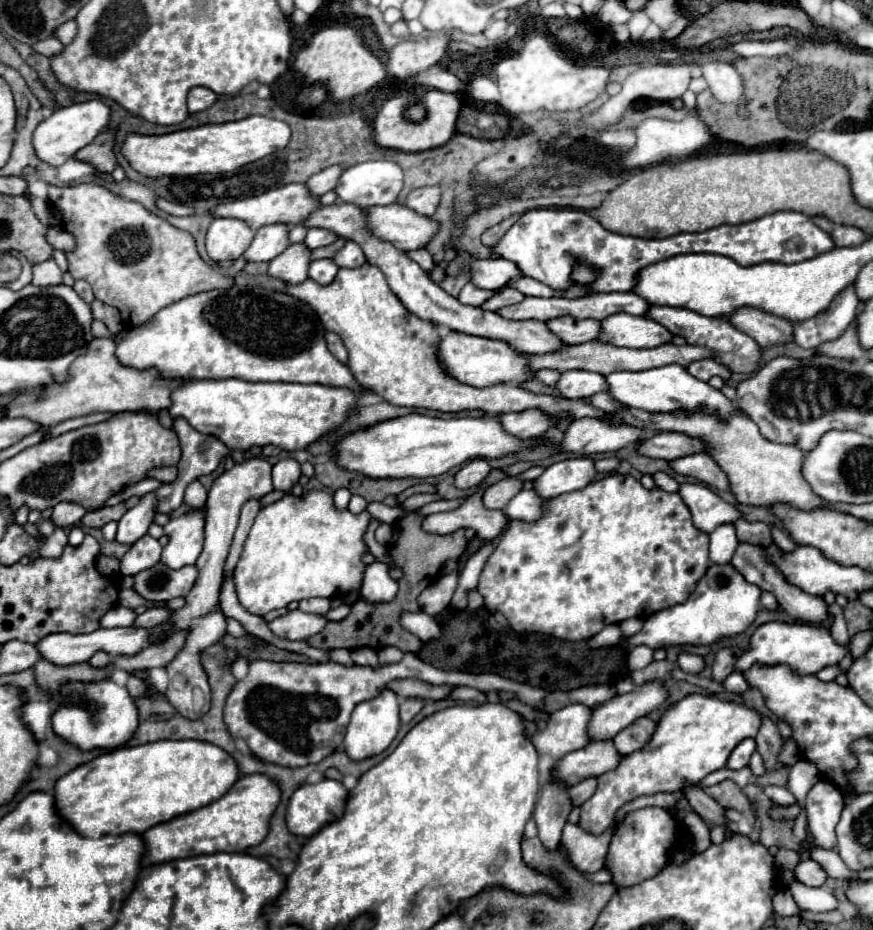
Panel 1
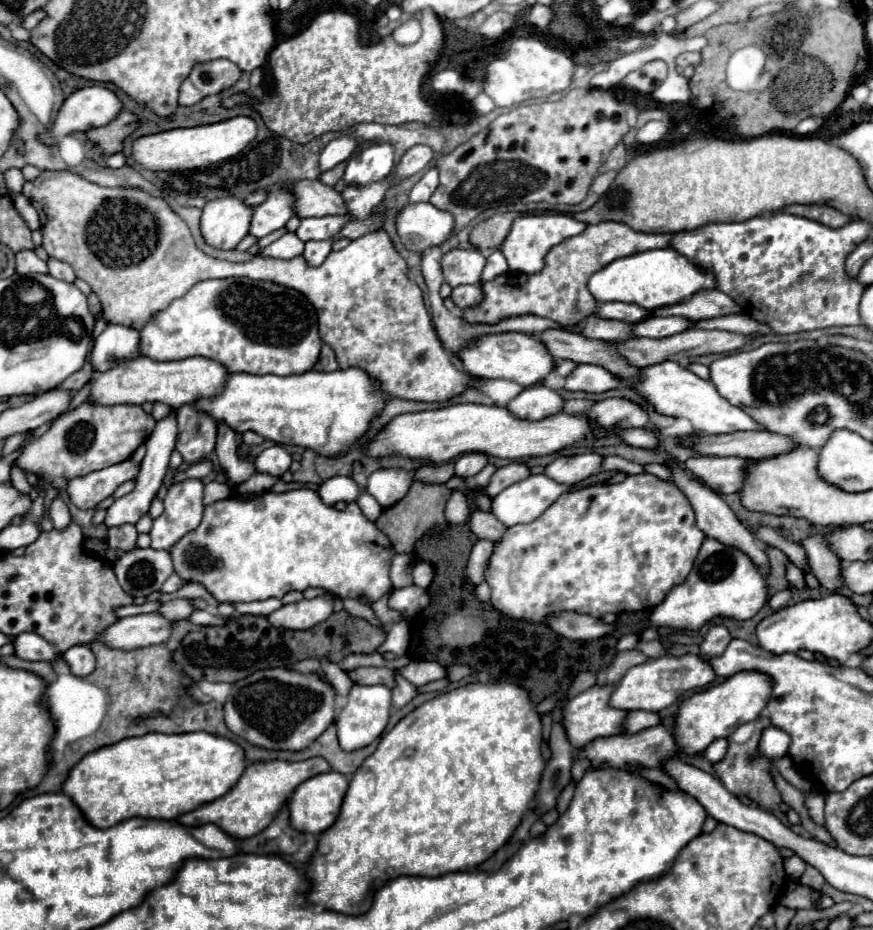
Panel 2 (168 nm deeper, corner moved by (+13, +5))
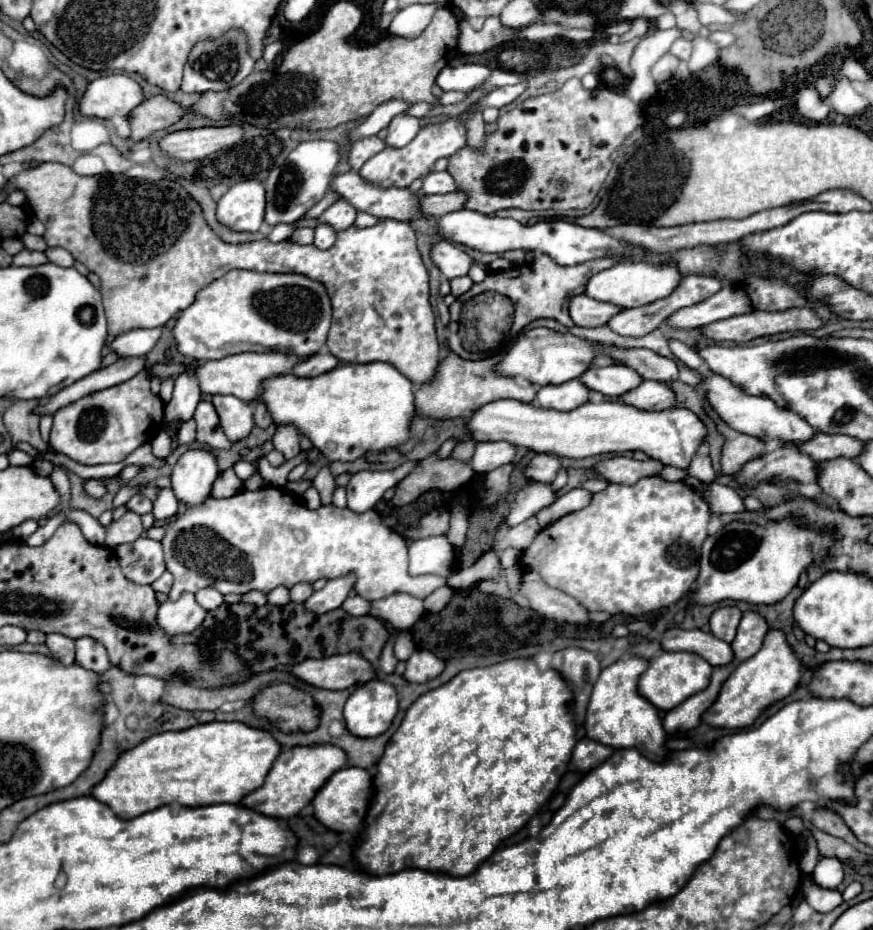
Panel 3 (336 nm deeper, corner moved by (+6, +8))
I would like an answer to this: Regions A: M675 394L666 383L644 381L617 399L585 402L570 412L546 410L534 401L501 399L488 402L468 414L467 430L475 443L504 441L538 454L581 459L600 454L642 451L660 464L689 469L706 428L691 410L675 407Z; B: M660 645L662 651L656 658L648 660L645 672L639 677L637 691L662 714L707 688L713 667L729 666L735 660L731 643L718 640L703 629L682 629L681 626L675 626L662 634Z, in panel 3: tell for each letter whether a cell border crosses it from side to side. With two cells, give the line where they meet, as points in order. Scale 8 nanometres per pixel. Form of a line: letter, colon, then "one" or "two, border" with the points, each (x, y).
A: two, border (616, 399), (633, 407), (649, 411), (660, 411), (668, 407), (674, 407)
B: two, border (662, 651), (692, 651), (700, 655), (712, 667)

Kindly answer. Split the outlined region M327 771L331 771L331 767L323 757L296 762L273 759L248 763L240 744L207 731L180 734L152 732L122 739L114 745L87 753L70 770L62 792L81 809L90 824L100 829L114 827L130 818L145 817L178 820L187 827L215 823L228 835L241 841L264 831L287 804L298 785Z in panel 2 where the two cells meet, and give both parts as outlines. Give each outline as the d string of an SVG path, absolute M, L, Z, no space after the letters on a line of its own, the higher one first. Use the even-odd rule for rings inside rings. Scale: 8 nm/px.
M207 731L180 734L152 732L147 735L122 739L114 745L87 753L70 770L70 774L62 786L62 792L64 795L68 795L81 809L90 824L100 829L114 827L114 825L134 817L178 820L182 815L191 813L202 805L212 803L226 795L237 785L247 764L243 747L220 735L213 735Z
M312 757L304 761L283 761L273 759L266 762L249 762L244 774L237 785L230 789L226 795L219 797L212 803L206 803L198 809L186 813L178 819L182 825L197 826L206 823L215 823L231 837L238 841L252 837L266 829L272 823L276 814L289 801L291 793L298 785L307 779L331 771L330 764L323 757Z

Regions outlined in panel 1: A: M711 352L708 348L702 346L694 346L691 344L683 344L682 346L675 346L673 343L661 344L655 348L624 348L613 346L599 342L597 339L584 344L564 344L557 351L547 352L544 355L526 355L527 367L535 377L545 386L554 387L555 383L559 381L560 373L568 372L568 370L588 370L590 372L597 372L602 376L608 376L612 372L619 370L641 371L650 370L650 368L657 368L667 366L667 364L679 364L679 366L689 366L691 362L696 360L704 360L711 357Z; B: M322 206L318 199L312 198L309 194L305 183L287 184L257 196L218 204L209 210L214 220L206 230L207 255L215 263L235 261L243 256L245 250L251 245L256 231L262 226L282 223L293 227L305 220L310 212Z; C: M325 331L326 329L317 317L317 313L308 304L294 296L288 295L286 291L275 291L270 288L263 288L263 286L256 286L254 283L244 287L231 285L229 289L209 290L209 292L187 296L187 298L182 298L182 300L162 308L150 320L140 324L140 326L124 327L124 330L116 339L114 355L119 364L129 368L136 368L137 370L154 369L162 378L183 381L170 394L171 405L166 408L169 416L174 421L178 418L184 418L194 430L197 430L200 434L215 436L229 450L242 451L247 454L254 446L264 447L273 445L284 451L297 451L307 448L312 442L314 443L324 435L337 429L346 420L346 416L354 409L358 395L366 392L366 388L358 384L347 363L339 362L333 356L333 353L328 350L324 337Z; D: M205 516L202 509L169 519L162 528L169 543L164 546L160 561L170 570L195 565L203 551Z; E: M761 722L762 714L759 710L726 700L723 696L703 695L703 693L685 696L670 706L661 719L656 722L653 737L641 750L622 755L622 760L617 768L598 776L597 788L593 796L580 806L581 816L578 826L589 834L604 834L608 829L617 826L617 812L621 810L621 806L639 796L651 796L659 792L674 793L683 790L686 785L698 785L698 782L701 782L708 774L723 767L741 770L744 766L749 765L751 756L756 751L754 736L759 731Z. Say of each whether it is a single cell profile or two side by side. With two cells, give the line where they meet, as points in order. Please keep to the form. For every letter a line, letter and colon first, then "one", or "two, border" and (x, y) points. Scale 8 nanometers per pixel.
A: two, border (559, 373), (555, 369), (543, 368), (538, 369), (533, 374)
B: two, border (214, 218), (236, 217), (242, 219), (255, 231)
C: two, border (183, 381), (185, 379), (240, 377), (250, 381), (315, 382), (346, 387), (358, 394)
D: one
E: two, border (753, 737), (745, 737), (730, 752), (725, 762), (726, 766)

